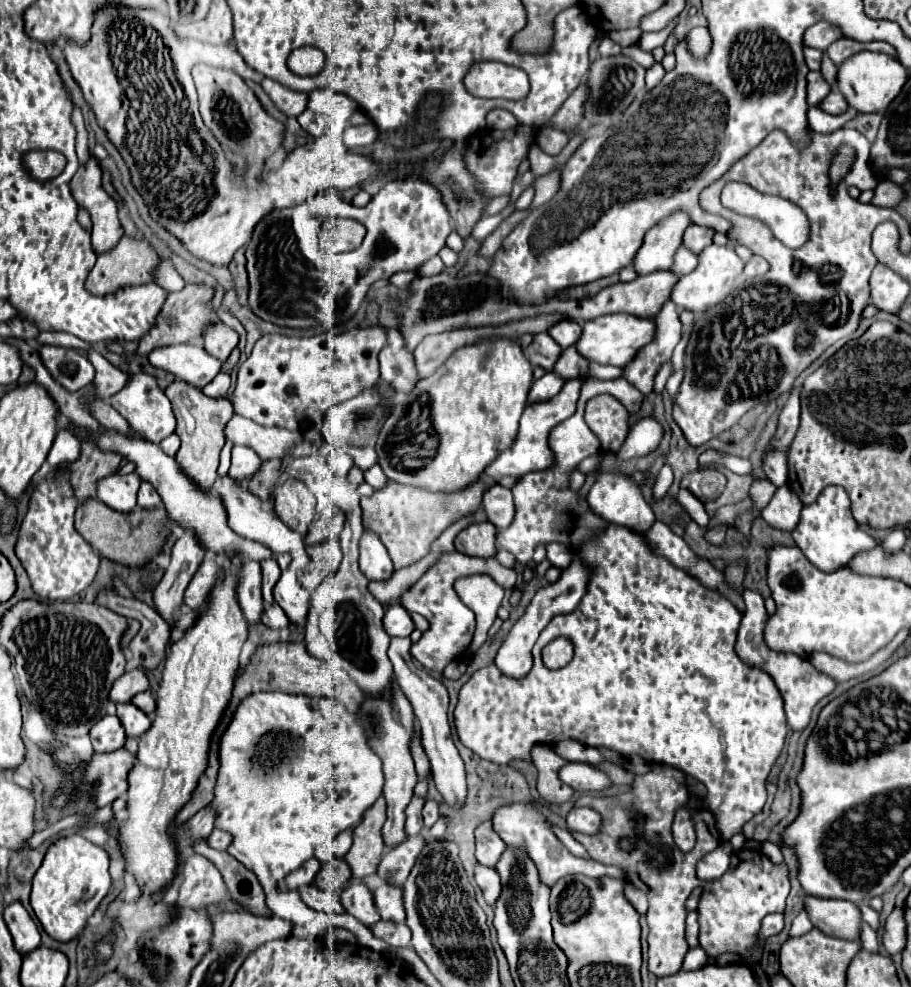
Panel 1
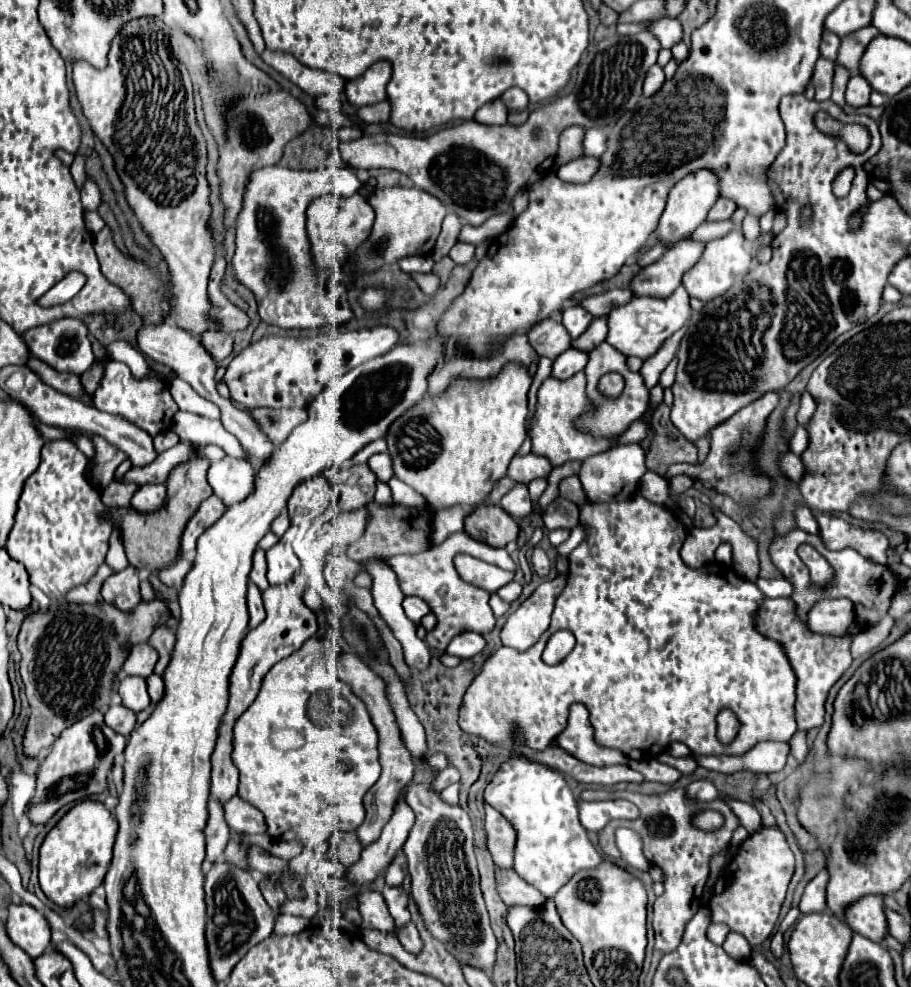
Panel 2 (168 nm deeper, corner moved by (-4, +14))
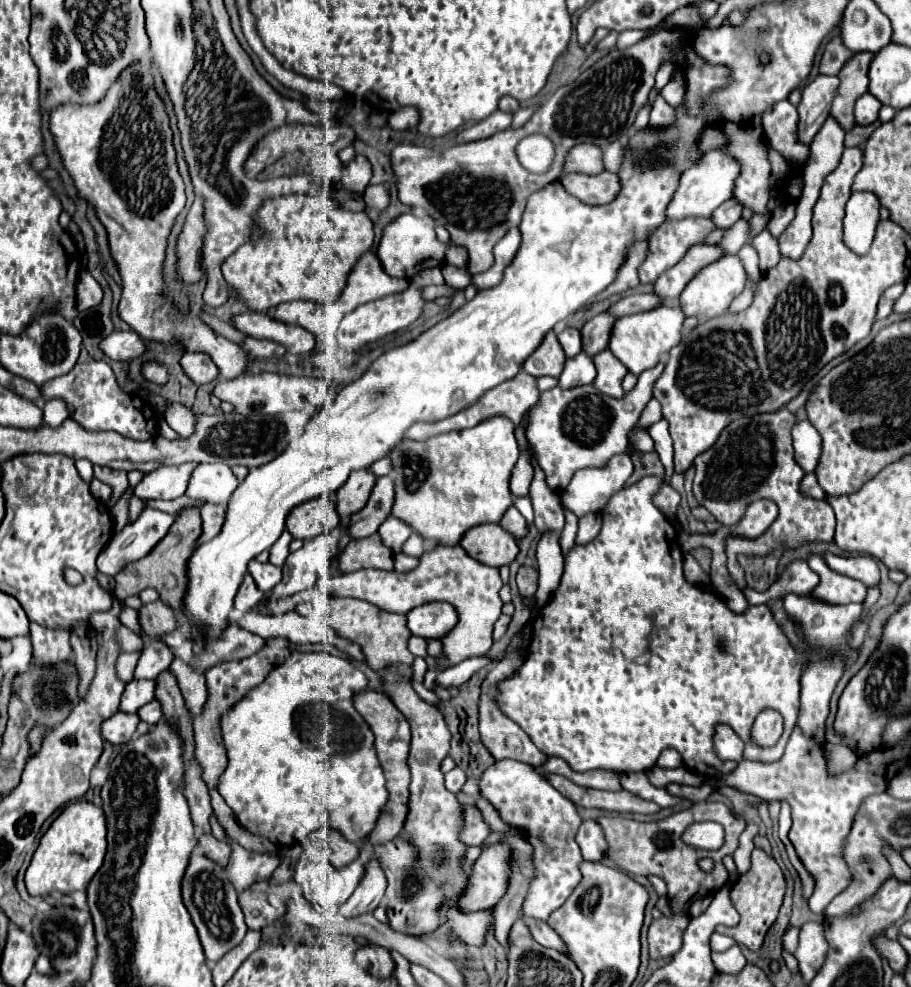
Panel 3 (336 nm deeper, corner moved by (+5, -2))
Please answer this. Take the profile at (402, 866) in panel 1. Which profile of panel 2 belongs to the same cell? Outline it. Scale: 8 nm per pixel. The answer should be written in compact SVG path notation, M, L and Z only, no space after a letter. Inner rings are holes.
M398 854L392 864L386 868L386 884L388 886L400 886L406 876L406 856Z

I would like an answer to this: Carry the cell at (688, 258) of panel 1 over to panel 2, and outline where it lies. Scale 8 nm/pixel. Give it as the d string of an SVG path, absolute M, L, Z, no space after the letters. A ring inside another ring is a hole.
M730 220L726 222L718 222L718 224L710 224L710 222L704 222L700 228L696 228L696 232L692 234L692 240L696 242L702 242L702 244L708 244L710 240L714 238L720 238L724 232L728 230L734 230L734 224Z

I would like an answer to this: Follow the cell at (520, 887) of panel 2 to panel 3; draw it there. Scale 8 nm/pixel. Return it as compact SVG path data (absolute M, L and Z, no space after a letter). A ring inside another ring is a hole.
M525 918L525 922L529 924L529 930L531 930L533 938L535 938L541 946L545 946L545 948L553 948L553 950L557 950L557 952L569 956L565 942L559 938L559 934L557 934L547 922L533 920L533 918Z

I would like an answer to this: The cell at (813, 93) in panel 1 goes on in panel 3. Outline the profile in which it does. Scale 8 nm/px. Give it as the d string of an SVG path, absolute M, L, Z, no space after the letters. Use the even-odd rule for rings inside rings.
M819 74L809 86L805 86L803 98L797 106L797 112L799 112L797 136L803 144L811 144L813 136L829 118L831 102L833 102L837 88L839 88L839 78L823 76L823 74Z

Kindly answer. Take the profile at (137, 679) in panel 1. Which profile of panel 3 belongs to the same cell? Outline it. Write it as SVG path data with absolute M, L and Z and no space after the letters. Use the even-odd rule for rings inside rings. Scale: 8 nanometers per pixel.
M145 640L145 648L141 652L139 664L135 668L135 678L157 678L163 670L167 670L173 662L175 654L159 640Z

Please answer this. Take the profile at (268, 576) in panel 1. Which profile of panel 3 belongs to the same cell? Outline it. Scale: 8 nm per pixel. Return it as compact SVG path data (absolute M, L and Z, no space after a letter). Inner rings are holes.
M247 574L243 578L243 584L239 586L239 592L235 596L235 608L239 612L249 612L257 602L261 602L265 598L265 592L261 592L257 588L257 584L253 582L253 578Z

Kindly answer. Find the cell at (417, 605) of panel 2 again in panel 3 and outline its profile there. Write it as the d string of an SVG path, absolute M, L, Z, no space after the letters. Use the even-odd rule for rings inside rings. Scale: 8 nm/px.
M429 602L407 614L407 628L421 638L441 640L457 624L457 610L447 602Z

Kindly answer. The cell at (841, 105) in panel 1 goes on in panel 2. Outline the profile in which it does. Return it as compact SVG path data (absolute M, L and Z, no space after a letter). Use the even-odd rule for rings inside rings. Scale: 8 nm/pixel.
M854 74L846 86L846 104L854 106L854 108L866 106L870 92L872 92L870 84L866 84L866 80L860 74Z

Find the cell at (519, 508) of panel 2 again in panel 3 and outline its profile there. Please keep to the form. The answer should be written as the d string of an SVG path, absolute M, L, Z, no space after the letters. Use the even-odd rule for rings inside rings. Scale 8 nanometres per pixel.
M511 506L509 512L505 512L505 516L503 516L503 520L501 520L501 526L503 526L507 532L511 532L517 540L521 540L523 536L527 536L527 532L529 532L525 518L521 516L521 512L519 512L515 506Z

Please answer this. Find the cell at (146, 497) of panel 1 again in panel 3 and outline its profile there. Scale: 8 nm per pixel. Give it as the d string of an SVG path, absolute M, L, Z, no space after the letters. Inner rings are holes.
M145 508L141 512L141 516L133 522L133 524L127 524L117 536L111 538L111 542L101 550L99 558L97 558L97 568L101 574L107 574L107 576L115 576L119 574L127 564L131 562L137 562L141 558L145 558L147 554L153 552L153 548L167 536L171 524L175 522L175 516L167 514L167 512L161 512L161 510L155 510L155 508Z

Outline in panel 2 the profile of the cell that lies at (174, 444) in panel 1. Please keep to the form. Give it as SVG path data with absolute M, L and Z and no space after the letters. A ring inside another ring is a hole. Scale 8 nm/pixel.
M164 430L164 432L160 432L160 434L154 436L154 448L158 448L160 452L172 448L172 446L178 444L178 442L180 442L180 438L178 438L178 434L174 434L172 430Z

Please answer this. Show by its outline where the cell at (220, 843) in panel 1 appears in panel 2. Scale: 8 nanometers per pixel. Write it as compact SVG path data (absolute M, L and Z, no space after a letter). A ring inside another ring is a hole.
M238 796L224 804L224 820L230 826L230 830L242 834L262 834L266 830L262 812Z

